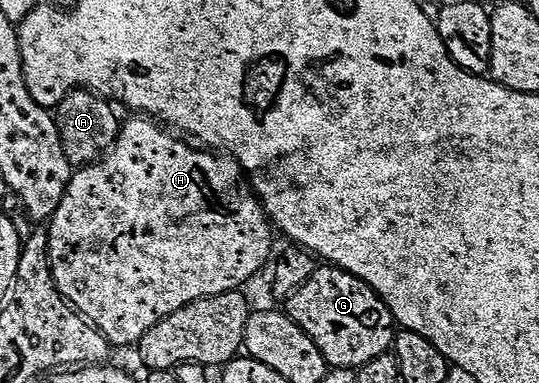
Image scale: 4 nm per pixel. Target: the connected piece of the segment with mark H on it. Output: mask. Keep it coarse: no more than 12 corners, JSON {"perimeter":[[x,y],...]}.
{"perimeter":[[138,114],[48,221],[115,349],[275,236],[237,160]]}

